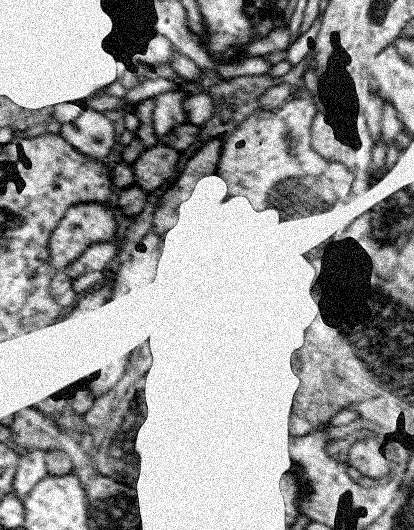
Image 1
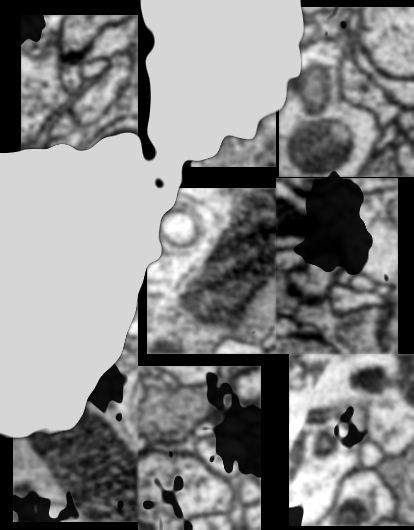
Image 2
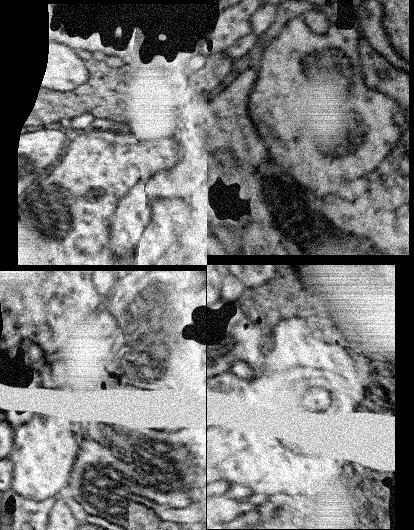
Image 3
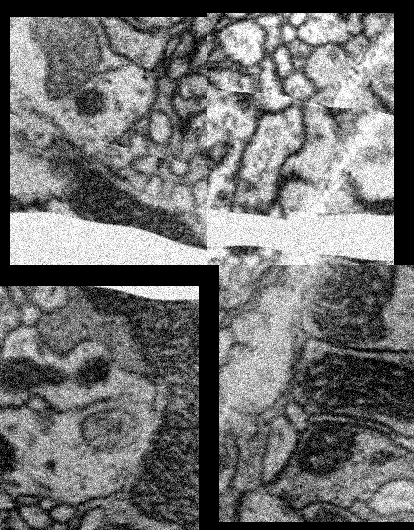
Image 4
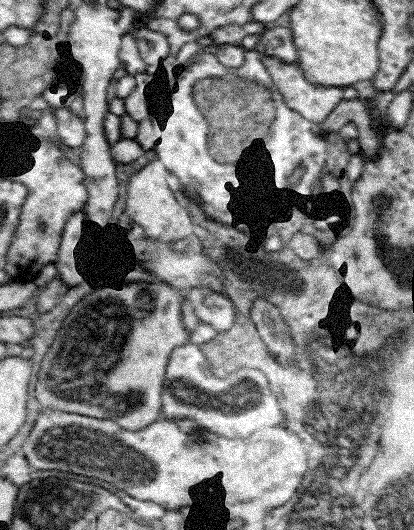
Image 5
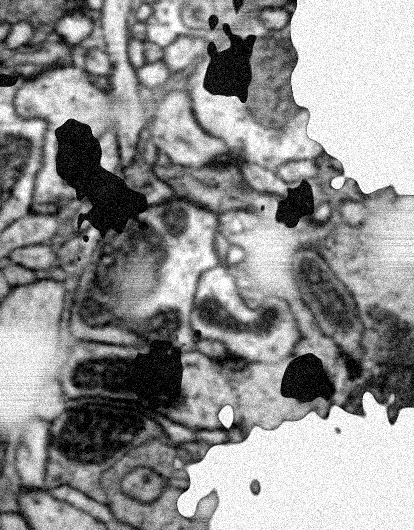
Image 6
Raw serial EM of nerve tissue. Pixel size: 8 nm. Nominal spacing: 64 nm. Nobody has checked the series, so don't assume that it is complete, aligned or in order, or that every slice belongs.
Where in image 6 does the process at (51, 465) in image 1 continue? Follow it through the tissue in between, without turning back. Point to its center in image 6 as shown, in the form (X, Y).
(18, 275)

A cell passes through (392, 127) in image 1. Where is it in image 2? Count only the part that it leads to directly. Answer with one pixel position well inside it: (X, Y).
(408, 119)

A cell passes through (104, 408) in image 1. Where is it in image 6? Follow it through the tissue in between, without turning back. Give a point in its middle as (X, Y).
(36, 257)

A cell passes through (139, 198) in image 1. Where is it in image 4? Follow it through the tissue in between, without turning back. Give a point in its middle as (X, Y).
(299, 87)

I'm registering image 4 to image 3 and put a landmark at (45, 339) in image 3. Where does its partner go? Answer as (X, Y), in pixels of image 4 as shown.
(232, 297)

